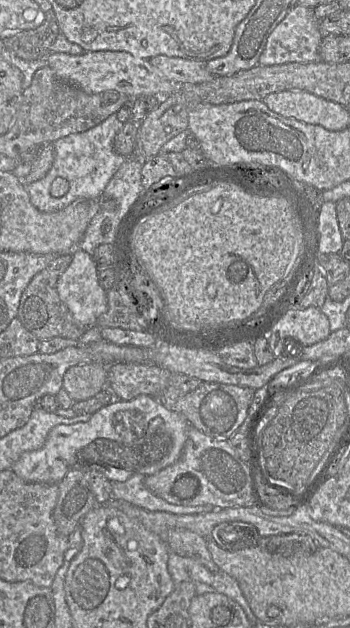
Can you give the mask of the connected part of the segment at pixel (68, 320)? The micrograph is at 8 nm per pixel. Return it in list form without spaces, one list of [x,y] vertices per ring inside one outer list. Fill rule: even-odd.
[[[73,255],[57,256],[45,269],[36,274],[23,291],[17,318],[22,325],[40,341],[62,337],[79,339],[87,330],[72,316],[67,306],[61,301],[57,292],[57,281],[71,264]]]

